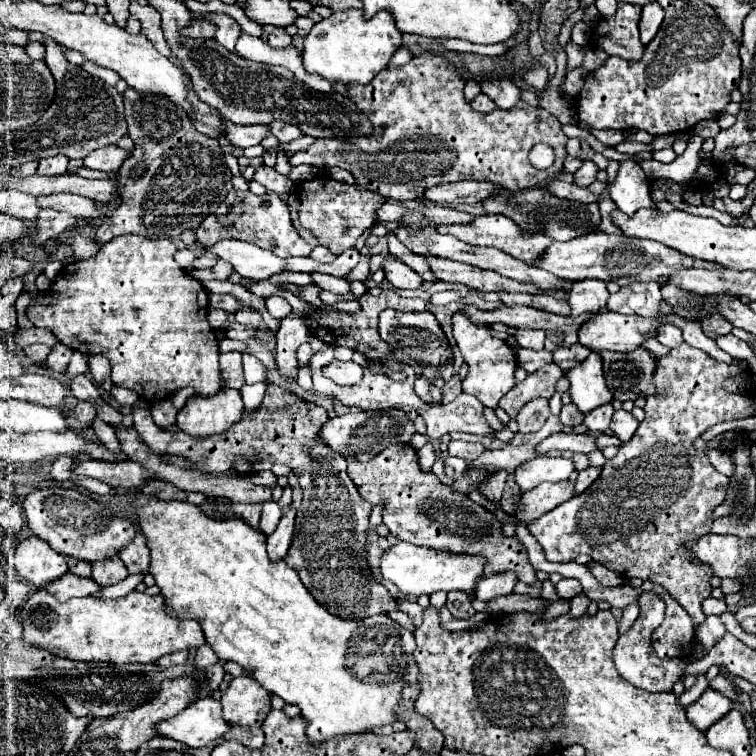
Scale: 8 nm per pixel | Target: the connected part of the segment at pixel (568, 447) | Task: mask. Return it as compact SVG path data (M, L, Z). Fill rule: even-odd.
M556 433L538 443L536 451L540 455L546 455L548 451L572 451L572 453L590 453L596 451L596 437L592 435L578 435L578 433Z

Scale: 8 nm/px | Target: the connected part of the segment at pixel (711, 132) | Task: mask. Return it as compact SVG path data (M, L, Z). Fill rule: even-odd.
M704 120L692 128L692 134L703 139L714 138L720 132L720 127L716 120Z

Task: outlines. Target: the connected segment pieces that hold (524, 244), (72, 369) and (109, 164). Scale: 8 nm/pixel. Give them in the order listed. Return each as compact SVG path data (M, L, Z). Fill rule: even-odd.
M482 215L482 217L476 217L472 219L470 223L462 223L462 225L440 225L438 227L440 233L450 233L454 237L458 237L460 241L468 243L468 245L480 245L480 247L496 247L508 255L512 255L514 259L520 259L528 265L532 265L536 259L540 259L544 255L544 251L548 249L548 245L554 241L552 237L548 235L528 235L528 233L522 233L522 229L508 217L504 215Z
M74 353L74 357L72 357L70 367L68 367L66 373L68 373L70 377L74 377L74 375L82 375L84 369L86 369L86 357L84 357L82 353Z
M108 145L102 149L92 151L84 159L84 167L88 169L98 169L98 171L118 171L120 165L130 157L130 151L120 149L118 145Z

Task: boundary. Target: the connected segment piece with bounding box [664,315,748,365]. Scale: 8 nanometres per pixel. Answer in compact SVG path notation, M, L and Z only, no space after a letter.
M666 315L666 317L664 317L664 321L668 321L668 323L674 323L676 327L680 327L683 339L686 343L697 349L703 350L716 361L724 362L726 364L744 363L744 365L748 365L745 360L744 362L743 360L737 360L731 357L725 351L722 351L716 345L714 340L710 339L703 333L699 321L686 321L679 317L672 317L672 315Z

